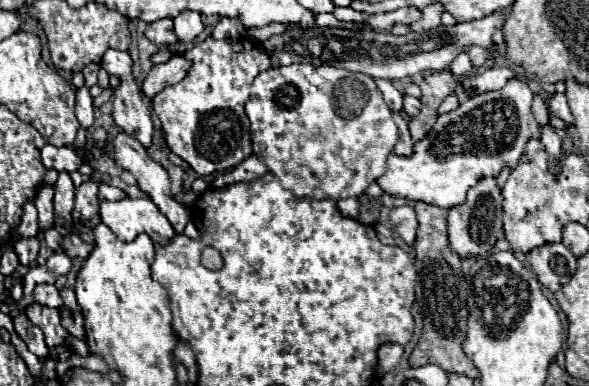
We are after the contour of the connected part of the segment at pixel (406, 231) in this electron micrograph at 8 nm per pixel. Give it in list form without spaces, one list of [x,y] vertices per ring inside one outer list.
[[[409,204],[397,206],[397,208],[391,208],[389,218],[391,218],[393,230],[405,240],[405,244],[407,246],[413,246],[415,232],[417,232],[417,216],[415,216],[415,210]]]

